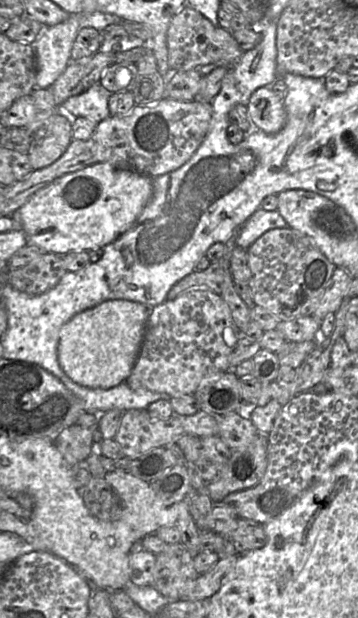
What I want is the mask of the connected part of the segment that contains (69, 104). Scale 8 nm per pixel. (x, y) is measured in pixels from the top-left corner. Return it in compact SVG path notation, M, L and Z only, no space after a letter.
M100 83L68 98L62 103L63 111L72 118L85 117L99 123L110 116L108 100L110 92Z

